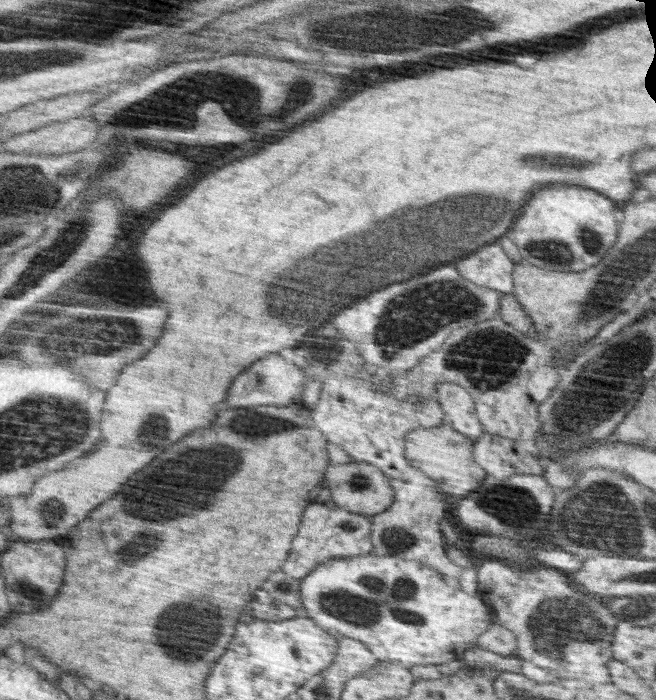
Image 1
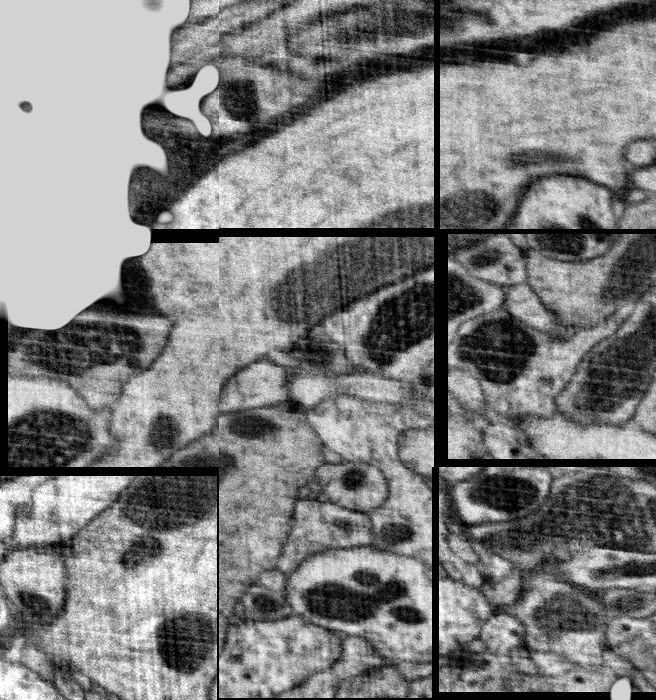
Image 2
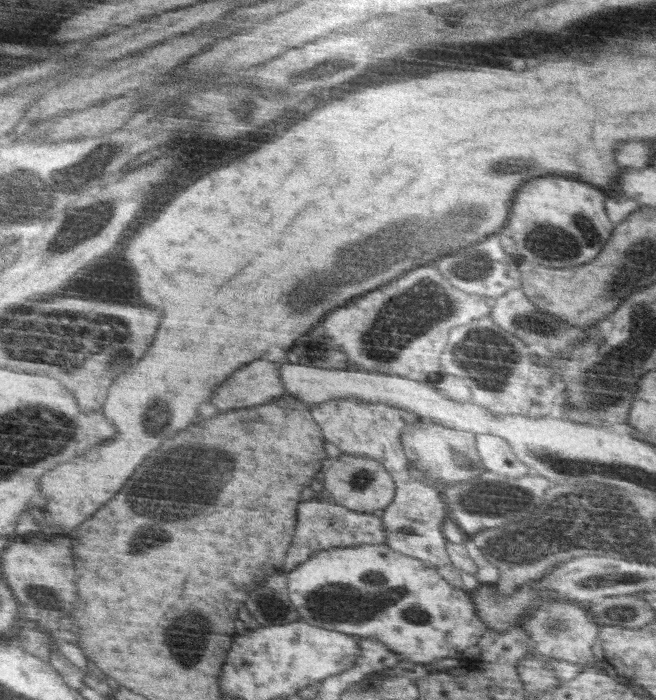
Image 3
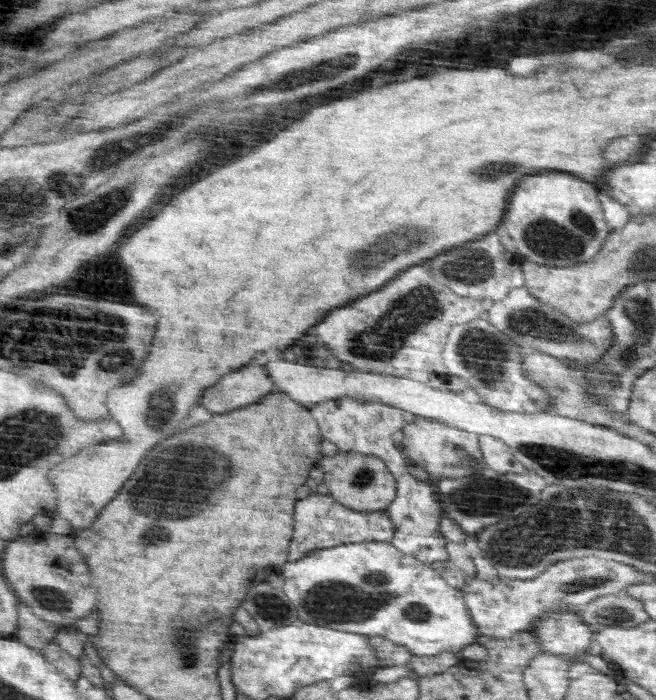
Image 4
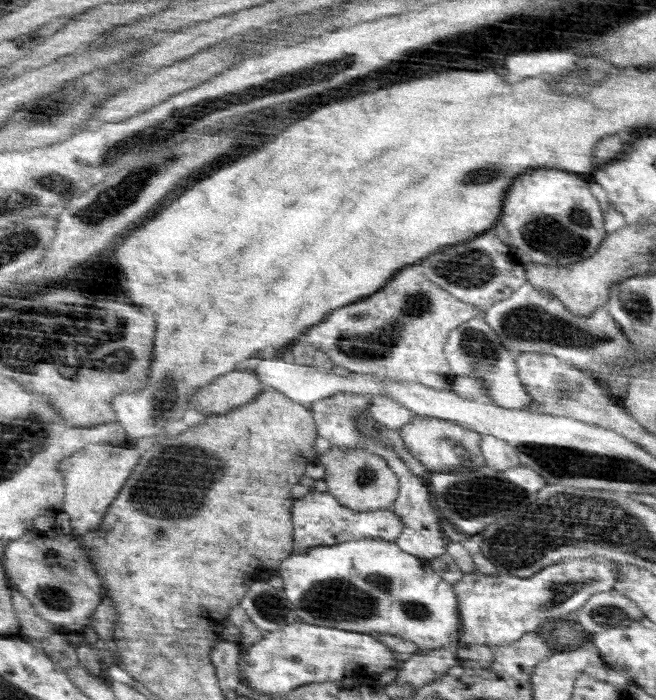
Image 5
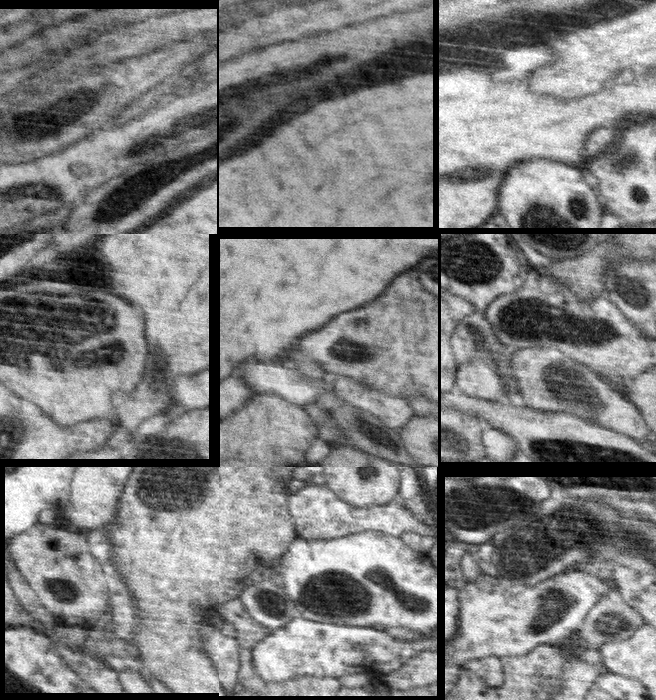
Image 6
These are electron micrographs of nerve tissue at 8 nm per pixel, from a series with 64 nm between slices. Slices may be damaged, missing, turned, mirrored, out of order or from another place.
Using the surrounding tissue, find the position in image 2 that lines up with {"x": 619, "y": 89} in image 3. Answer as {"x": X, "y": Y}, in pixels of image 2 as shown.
{"x": 621, "y": 84}

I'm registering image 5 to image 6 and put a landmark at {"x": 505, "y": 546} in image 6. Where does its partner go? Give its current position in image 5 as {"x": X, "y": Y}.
{"x": 498, "y": 536}

